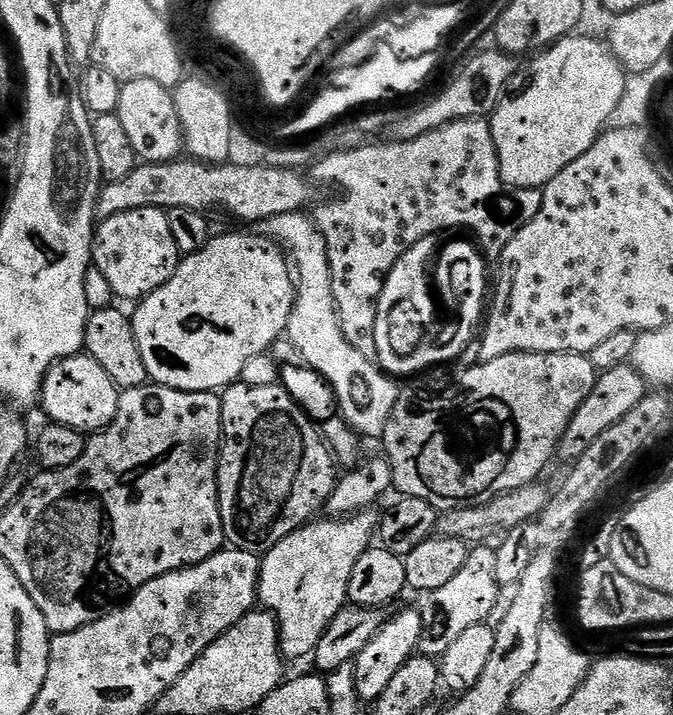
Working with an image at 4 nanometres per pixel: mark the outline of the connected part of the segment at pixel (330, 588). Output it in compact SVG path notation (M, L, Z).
M365 510L355 516L317 519L263 553L258 600L275 616L280 627L280 652L289 661L311 657L330 622L349 603L350 574L358 558L373 543L378 528L378 516L374 513Z

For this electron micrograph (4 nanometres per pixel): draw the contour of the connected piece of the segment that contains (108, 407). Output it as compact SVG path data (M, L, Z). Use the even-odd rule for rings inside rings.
M81 354L59 360L52 365L40 387L38 404L41 409L44 407L47 419L51 423L70 426L85 434L95 434L108 427L108 423L114 418L119 397L120 392L116 384L110 382L106 370L102 370L102 366L94 362L94 358Z

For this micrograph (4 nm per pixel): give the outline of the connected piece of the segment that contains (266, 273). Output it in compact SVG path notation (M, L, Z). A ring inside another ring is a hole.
M252 232L213 235L206 246L181 259L175 274L144 297L131 313L134 338L149 381L183 392L215 392L235 384L250 358L265 355L287 333L297 285L285 253L275 241Z

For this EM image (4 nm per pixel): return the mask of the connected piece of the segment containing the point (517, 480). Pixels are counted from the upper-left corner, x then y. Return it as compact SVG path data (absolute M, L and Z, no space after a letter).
M515 352L514 354L502 354L502 358L494 358L494 362L476 362L473 368L468 368L460 377L456 384L449 386L445 392L440 392L437 396L427 396L424 392L415 392L408 388L399 393L396 398L396 405L392 411L392 417L386 422L382 433L384 440L384 452L389 466L392 467L392 482L395 491L401 497L413 496L422 498L422 502L430 502L440 512L449 512L459 508L469 508L470 506L482 506L499 496L505 496L508 492L518 490L522 486L533 483L536 476L548 464L551 456L557 455L560 439L578 406L590 398L590 390L594 390L598 373L592 363L588 361L587 355L579 352Z

